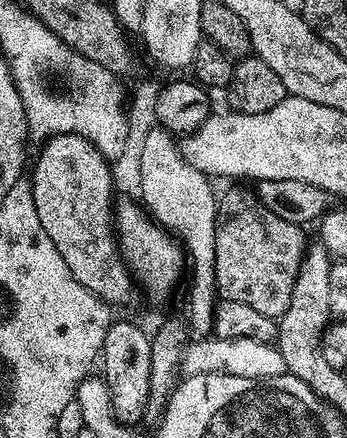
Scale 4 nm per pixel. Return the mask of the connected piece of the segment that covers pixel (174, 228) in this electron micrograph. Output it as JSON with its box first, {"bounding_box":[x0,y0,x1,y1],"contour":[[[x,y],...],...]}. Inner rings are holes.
{"bounding_box":[139,126,218,338],"contour":[[[159,126],[150,130],[146,143],[143,144],[141,176],[139,199],[149,217],[161,228],[171,233],[177,241],[182,242],[190,257],[192,285],[188,288],[186,323],[193,337],[203,338],[212,332],[212,319],[218,303],[214,278],[214,238],[216,237],[218,192],[212,189],[213,183],[204,173],[194,170],[194,166],[190,166],[190,162],[182,158],[173,133]]]}

